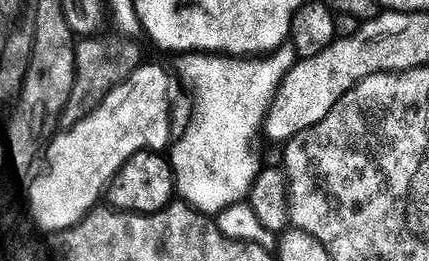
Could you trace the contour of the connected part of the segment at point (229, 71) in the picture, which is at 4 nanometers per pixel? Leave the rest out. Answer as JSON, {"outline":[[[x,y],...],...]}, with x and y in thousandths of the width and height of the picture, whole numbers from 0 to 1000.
{"outline":[[[669,165],[641,188],[627,211],[599,226],[566,226],[548,211],[434,211],[422,222],[415,280],[429,322],[443,337],[443,372],[452,383],[452,437],[424,510],[424,529],[401,556],[406,602],[406,690],[410,739],[431,782],[464,801],[483,824],[510,824],[545,785],[562,785],[576,766],[601,682],[606,628],[592,552],[601,521],[611,525],[620,475],[620,441],[629,418],[646,341],[690,238],[683,169]]]}

